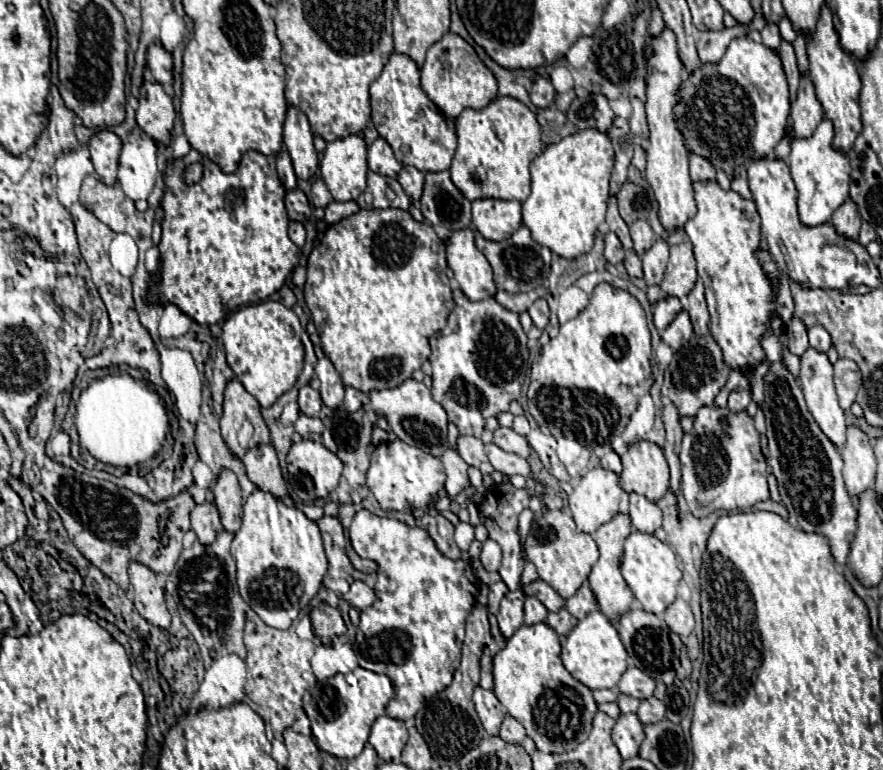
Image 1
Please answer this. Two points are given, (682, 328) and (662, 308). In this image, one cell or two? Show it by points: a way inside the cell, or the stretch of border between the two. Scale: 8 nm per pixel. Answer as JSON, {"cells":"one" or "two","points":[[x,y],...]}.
{"cells":"two","points":[[659,332],[668,327],[685,308]]}

